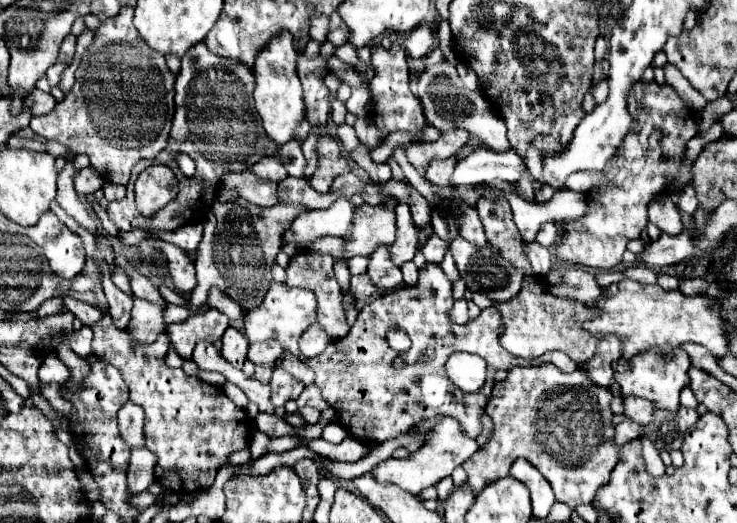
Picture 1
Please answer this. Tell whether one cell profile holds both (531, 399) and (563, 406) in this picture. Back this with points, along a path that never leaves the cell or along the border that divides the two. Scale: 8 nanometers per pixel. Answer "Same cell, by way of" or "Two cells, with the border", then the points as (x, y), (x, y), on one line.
Same cell, by way of (546, 404)

